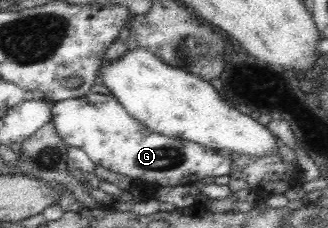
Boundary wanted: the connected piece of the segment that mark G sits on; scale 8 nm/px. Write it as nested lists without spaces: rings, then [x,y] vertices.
[[[91,91],[84,97],[56,103],[52,108],[52,115],[51,120],[58,136],[69,147],[82,149],[93,164],[127,176],[134,181],[156,183],[159,187],[190,186],[197,181],[209,181],[217,177],[229,176],[231,172],[232,157],[230,154],[216,153],[215,150],[207,149],[195,142],[158,134],[135,120],[113,96],[104,96],[104,94],[96,94]]]

